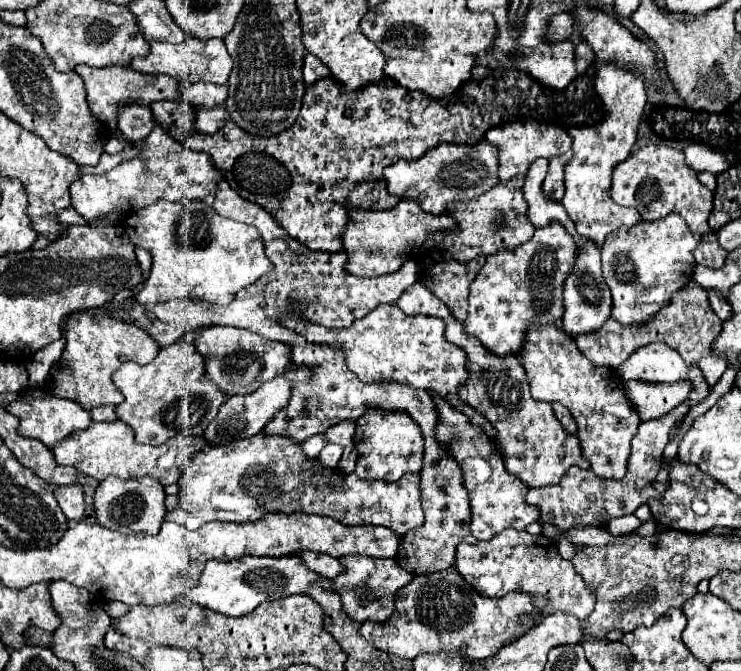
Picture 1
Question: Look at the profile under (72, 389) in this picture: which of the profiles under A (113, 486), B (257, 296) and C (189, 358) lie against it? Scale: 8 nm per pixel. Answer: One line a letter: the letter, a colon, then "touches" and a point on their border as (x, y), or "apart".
A: apart
B: touches (133, 324)
C: touches (120, 366)

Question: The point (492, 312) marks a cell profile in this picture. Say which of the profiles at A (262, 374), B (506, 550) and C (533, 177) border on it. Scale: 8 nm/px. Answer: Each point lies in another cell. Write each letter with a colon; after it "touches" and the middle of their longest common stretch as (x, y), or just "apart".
A: apart
B: apart
C: touches (564, 229)

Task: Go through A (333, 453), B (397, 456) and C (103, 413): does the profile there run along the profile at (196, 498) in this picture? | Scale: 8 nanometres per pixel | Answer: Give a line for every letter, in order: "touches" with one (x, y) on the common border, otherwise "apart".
A: touches (323, 464)
B: touches (381, 479)
C: apart

